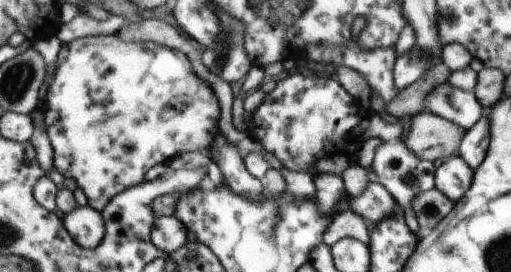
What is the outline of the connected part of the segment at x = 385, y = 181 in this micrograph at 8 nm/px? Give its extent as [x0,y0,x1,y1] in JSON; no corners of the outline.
[370,140,434,236]

